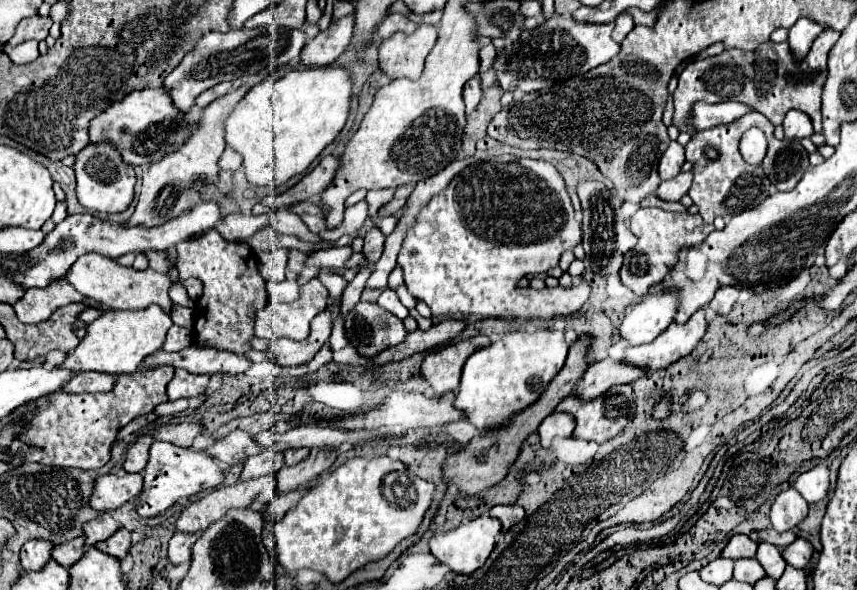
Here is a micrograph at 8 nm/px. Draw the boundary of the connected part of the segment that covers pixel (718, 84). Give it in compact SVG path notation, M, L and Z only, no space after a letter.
M824 29L814 45L810 47L808 55L802 61L796 61L788 43L782 43L782 49L768 41L760 45L756 51L742 51L742 49L726 49L720 55L706 57L700 61L692 61L680 73L678 89L674 91L674 117L672 125L684 133L696 133L694 125L690 123L692 105L696 101L704 103L722 103L722 101L746 101L752 109L766 115L774 125L782 123L784 115L790 109L800 109L810 115L814 123L814 131L822 131L822 87L828 77L828 53L832 45L838 41L840 33L834 29Z

